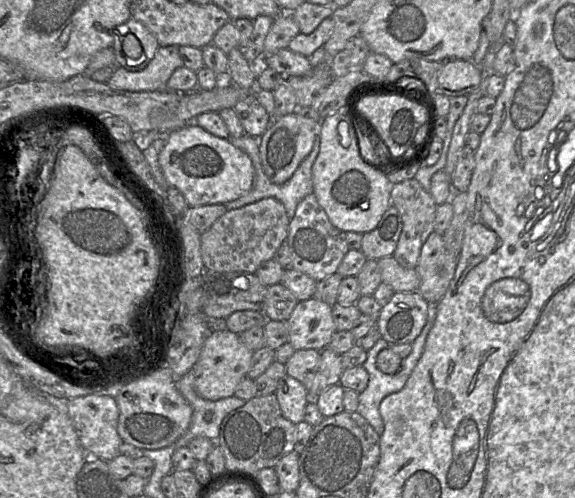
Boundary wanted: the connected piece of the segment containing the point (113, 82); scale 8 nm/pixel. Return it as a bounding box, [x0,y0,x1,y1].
[106,46,183,92]

